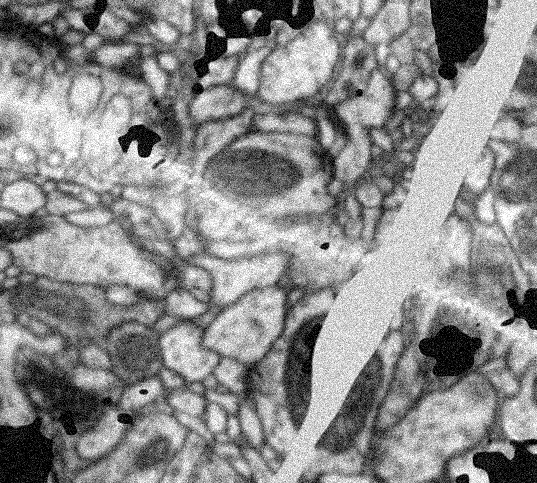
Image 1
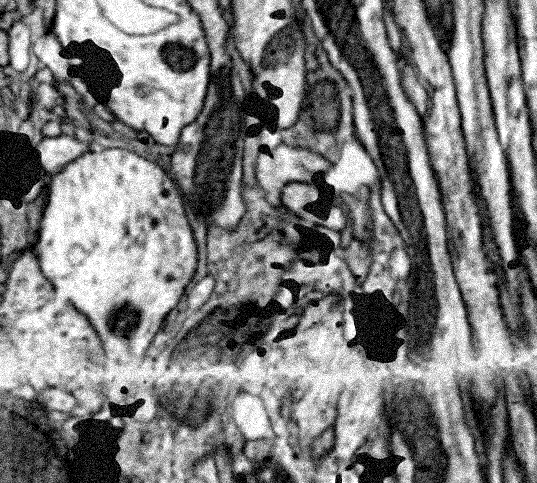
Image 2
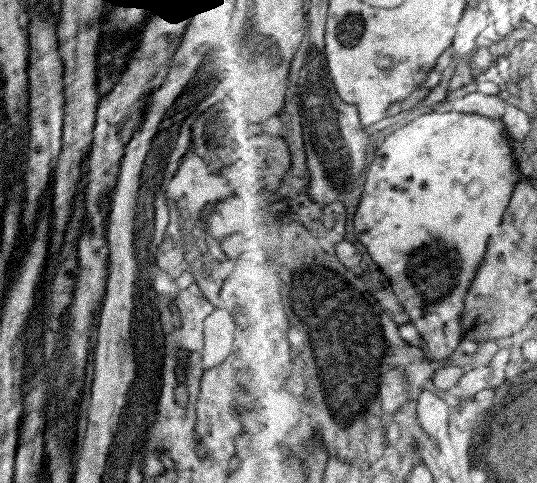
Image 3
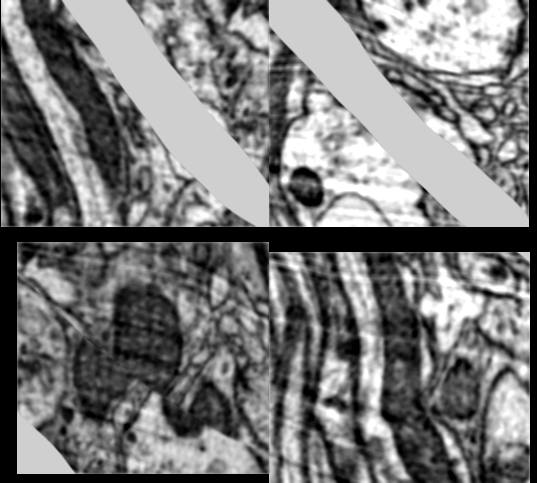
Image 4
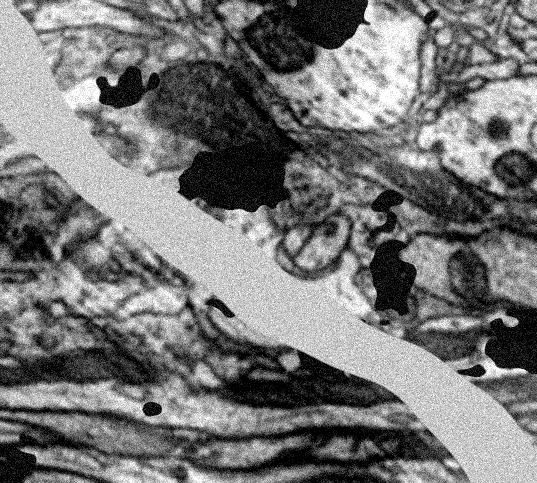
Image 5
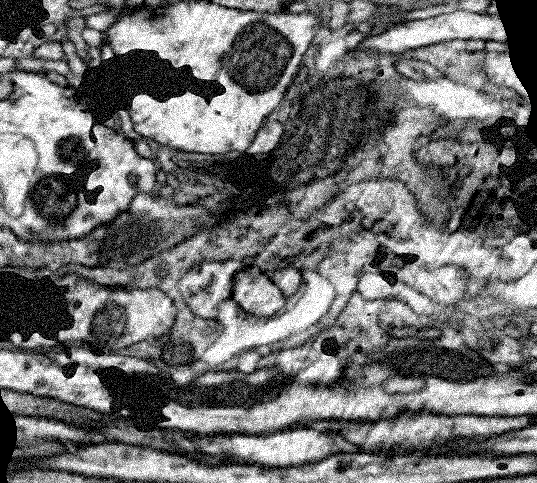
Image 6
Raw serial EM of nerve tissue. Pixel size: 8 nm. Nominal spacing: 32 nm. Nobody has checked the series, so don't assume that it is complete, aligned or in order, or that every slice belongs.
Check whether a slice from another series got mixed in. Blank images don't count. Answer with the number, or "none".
1

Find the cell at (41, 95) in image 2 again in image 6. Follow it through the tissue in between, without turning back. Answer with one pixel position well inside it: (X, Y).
(51, 50)

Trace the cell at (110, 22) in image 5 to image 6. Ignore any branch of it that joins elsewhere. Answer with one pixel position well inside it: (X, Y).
(460, 24)

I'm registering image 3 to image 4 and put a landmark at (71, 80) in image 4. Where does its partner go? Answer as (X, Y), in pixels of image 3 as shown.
(136, 403)

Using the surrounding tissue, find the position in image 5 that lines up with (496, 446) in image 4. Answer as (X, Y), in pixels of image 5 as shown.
(446, 286)

